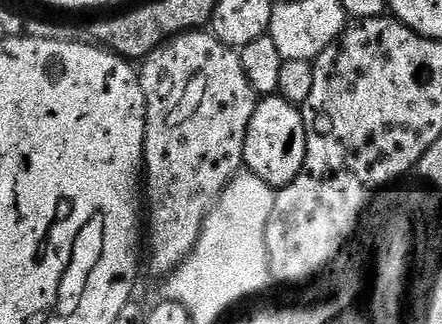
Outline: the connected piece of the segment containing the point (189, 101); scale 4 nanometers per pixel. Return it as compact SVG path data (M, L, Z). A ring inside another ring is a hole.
M202 29L176 35L147 55L140 67L140 78L146 98L146 140L142 158L144 195L148 200L150 267L156 274L166 277L193 253L206 214L214 208L235 175L243 170L244 137L248 137L248 121L252 121L260 97L244 74L241 54Z

